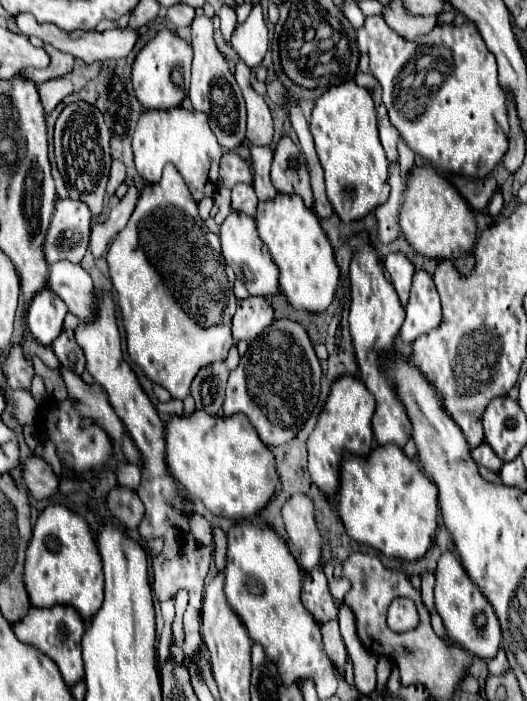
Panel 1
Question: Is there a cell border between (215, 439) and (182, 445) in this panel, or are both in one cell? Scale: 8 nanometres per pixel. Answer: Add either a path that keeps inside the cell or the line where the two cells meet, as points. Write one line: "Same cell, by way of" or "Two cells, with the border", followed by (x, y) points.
Same cell, by way of (181, 448)

